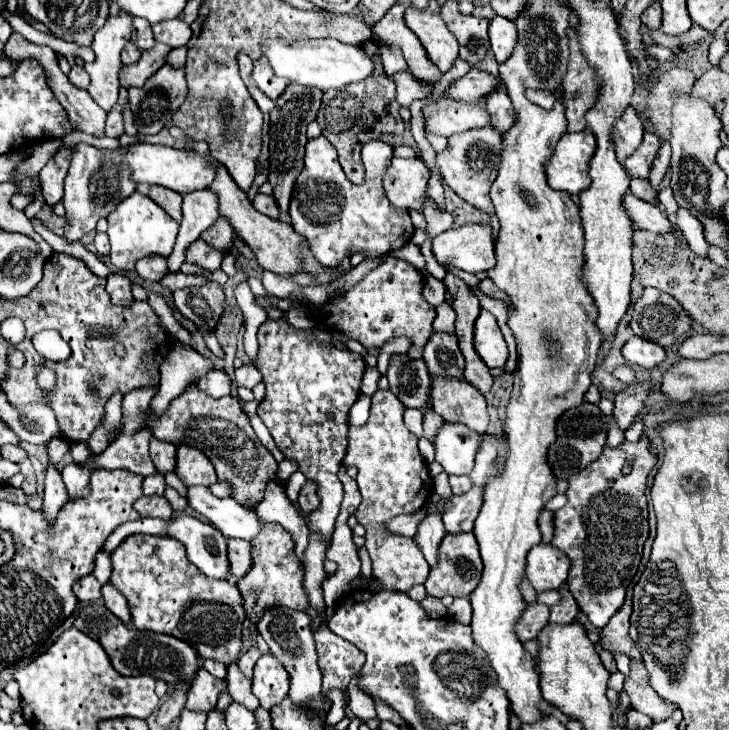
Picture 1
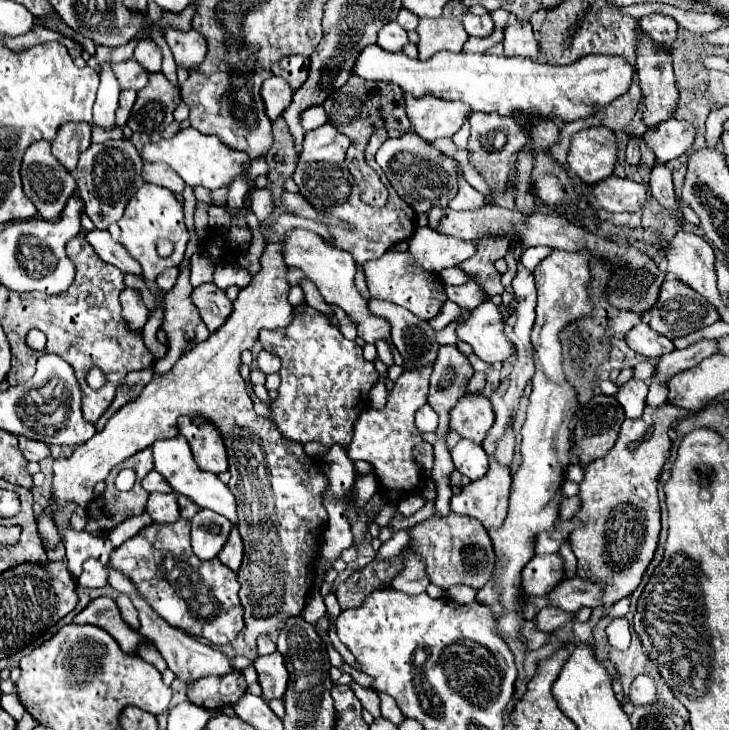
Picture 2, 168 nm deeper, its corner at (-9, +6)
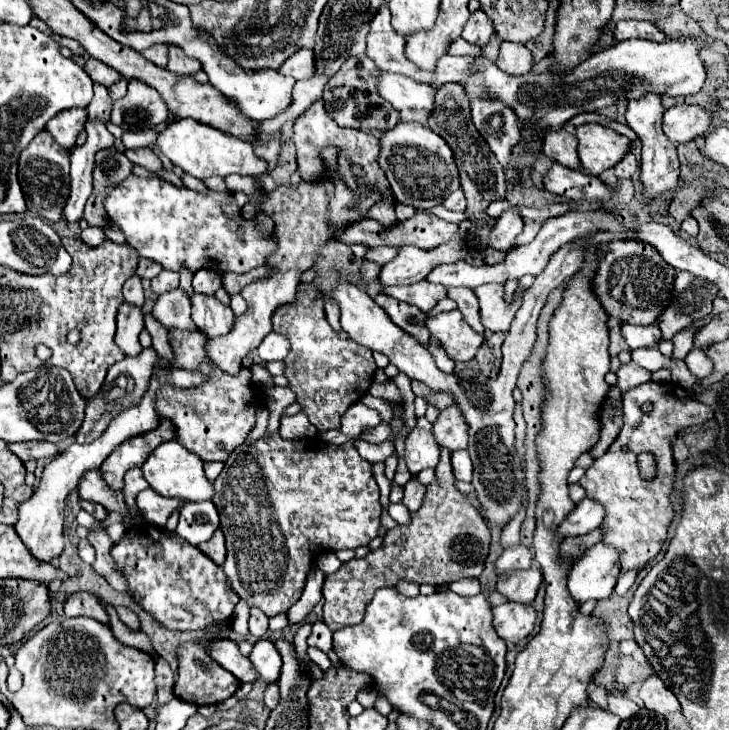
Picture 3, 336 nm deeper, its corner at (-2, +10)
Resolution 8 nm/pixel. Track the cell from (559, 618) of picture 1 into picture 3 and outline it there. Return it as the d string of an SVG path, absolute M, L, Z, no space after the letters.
M504 602L492 608L494 614L494 630L506 642L518 644L528 638L534 630L536 612L532 606L522 606L518 602Z

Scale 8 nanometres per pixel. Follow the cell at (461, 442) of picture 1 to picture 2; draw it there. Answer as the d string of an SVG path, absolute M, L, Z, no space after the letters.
M461 438L455 444L455 448L451 450L451 458L453 458L455 468L471 480L481 478L485 474L485 470L489 468L485 450L481 448L481 444L475 444L469 438Z

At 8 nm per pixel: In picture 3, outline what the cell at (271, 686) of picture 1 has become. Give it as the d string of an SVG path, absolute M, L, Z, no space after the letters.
M258 640L254 644L250 660L254 662L254 668L258 670L262 682L272 684L272 682L278 680L280 668L282 668L282 658L280 658L274 642L270 642L270 640Z

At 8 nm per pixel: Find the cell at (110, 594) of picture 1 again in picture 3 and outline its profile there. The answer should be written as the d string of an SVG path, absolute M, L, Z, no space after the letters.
M118 606L116 608L118 610L118 616L120 616L120 620L130 628L130 630L140 630L140 620L138 620L138 616L130 610L130 608L124 608L124 606Z

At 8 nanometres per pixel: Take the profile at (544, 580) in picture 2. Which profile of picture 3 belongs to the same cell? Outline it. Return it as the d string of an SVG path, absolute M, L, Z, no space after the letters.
M534 566L528 570L512 570L498 576L496 590L510 602L532 604L540 584L542 584L542 572L540 568Z

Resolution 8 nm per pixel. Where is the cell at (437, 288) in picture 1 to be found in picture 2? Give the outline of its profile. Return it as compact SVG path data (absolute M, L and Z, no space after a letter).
M467 282L467 284L461 284L461 286L445 286L445 294L451 302L459 304L461 308L477 308L481 302L485 302L487 298L481 296L481 290L475 282Z

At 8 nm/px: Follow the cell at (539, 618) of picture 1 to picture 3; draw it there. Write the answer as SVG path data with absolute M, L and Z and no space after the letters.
M594 544L588 548L584 558L580 558L568 576L568 588L576 602L604 600L612 594L618 572L620 572L620 552L608 544Z

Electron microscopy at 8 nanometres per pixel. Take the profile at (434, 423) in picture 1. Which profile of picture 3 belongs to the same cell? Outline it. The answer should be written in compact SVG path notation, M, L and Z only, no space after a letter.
M442 448L440 464L436 466L436 480L426 486L426 496L416 514L412 514L412 522L406 526L396 526L388 534L384 534L384 544L378 550L372 550L366 558L354 558L348 560L336 570L334 574L326 576L322 586L324 596L324 622L330 630L340 630L346 626L354 626L364 618L364 608L368 606L370 598L378 588L384 586L396 586L398 582L416 582L416 584L446 584L456 582L462 578L478 578L484 570L484 560L488 556L490 546L490 528L486 526L484 518L476 510L476 506L470 502L472 498L460 494L454 486L454 474L450 466L450 452Z

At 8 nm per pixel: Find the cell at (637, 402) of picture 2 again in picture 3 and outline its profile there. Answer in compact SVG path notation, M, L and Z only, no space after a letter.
M634 360L628 362L628 364L622 364L616 374L618 374L618 388L620 388L622 392L628 392L628 390L636 388L638 384L650 382L650 378L652 378L652 372L646 370L646 368L642 368L642 366L636 364Z

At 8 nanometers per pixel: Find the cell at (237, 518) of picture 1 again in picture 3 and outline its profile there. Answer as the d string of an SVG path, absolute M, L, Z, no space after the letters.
M170 440L170 442L164 442L162 446L158 446L148 456L148 460L142 464L142 472L144 472L144 478L150 484L150 488L162 496L178 496L188 502L200 502L200 500L212 498L212 484L204 476L202 460L194 452L190 452L182 444L178 444L176 440Z

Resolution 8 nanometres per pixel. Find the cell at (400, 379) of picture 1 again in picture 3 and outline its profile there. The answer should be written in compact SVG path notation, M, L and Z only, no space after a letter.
M378 294L374 298L374 302L390 316L390 320L400 326L402 330L406 330L408 334L412 334L414 338L418 338L418 342L428 344L430 336L426 334L426 314L422 310L418 310L416 306L410 306L406 302L400 302L388 294Z

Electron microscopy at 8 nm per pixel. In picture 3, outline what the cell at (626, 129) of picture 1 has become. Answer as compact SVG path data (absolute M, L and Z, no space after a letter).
M628 152L624 156L624 160L620 160L616 166L614 166L614 172L618 178L632 178L636 172L638 172L638 162L636 158L632 156L632 152Z

